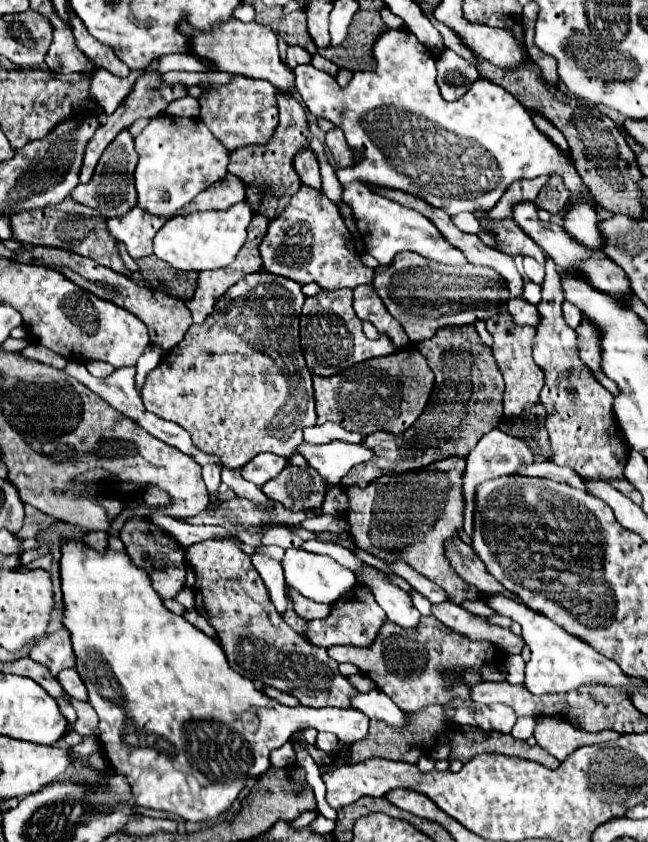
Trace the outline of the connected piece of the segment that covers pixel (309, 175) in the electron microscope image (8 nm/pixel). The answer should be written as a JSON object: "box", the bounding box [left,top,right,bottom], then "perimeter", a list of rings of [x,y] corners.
{"box":[295,150,321,190],"perimeter":[[[303,150],[295,156],[295,170],[305,186],[311,186],[315,190],[321,190],[321,176],[319,176],[319,164],[311,150]]]}

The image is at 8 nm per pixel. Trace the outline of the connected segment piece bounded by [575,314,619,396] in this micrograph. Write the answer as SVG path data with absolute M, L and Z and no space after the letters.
M583 314L583 320L581 324L575 328L577 332L577 350L579 350L579 358L581 362L591 370L591 374L595 374L595 380L599 384L603 384L613 396L619 394L619 388L615 386L615 382L611 382L603 370L601 370L601 350L599 350L599 328L597 326L591 326L591 322L585 320L585 314Z

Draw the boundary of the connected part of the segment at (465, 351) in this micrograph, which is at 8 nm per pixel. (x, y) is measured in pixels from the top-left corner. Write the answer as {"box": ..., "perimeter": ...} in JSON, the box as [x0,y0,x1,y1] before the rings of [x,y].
{"box":[341,324,505,486],"perimeter":[[[473,324],[449,326],[449,328],[445,326],[443,330],[435,332],[435,338],[429,338],[427,342],[419,342],[417,348],[429,360],[427,364],[433,368],[435,374],[435,386],[427,402],[427,408],[415,420],[415,424],[401,434],[391,434],[383,430],[369,434],[363,440],[363,444],[379,452],[377,456],[379,460],[355,466],[341,480],[341,486],[351,486],[351,484],[365,486],[375,478],[375,474],[383,476],[383,474],[413,472],[443,458],[451,458],[451,456],[465,458],[469,450],[483,438],[483,434],[487,434],[497,426],[503,414],[501,400],[503,400],[505,382],[495,364],[491,348],[483,344]]]}

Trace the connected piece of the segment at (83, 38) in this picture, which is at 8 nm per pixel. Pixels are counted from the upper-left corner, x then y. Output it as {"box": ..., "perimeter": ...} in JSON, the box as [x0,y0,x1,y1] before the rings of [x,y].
{"box":[67,4,129,78],"perimeter":[[[67,4],[67,12],[71,14],[71,28],[73,28],[75,44],[93,62],[95,70],[107,70],[113,76],[127,78],[129,76],[129,70],[127,70],[127,66],[123,66],[123,62],[117,60],[115,52],[111,48],[107,48],[105,44],[101,44],[95,38],[89,36],[87,28],[83,28],[83,22],[73,14],[73,10],[69,8],[69,4]]]}

